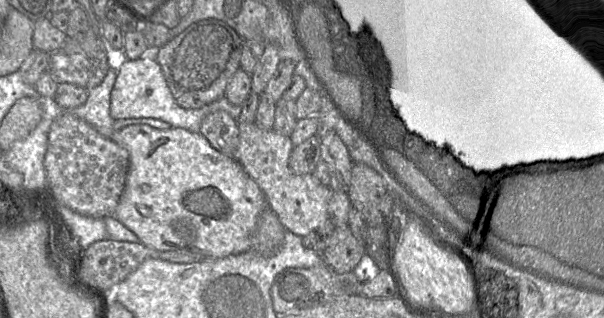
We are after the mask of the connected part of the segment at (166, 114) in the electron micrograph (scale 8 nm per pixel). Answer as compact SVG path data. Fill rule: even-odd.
M138 58L125 62L118 72L111 91L110 114L114 120L125 118L157 118L170 123L175 128L179 127L200 133L203 119L216 111L225 111L238 122L242 106L230 103L226 96L223 96L198 109L185 109L181 107L176 102L161 65L157 60Z

